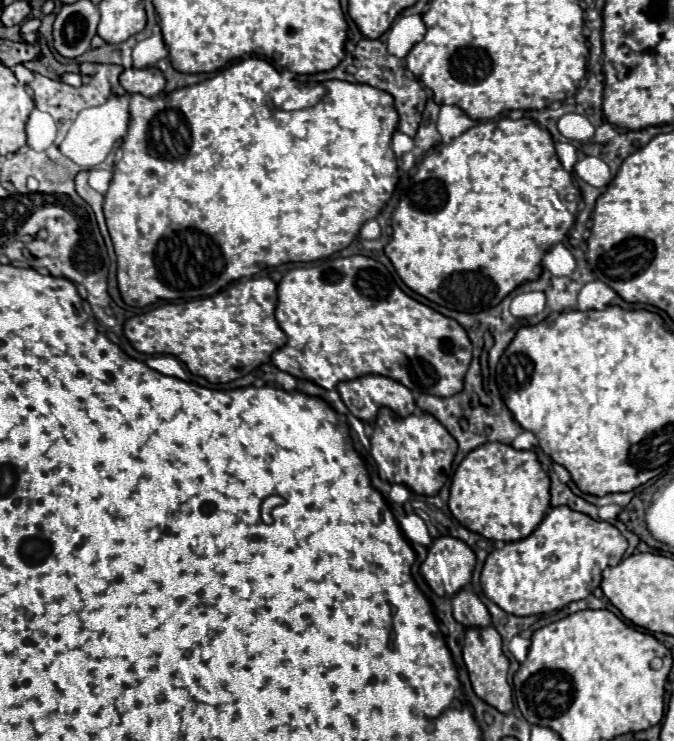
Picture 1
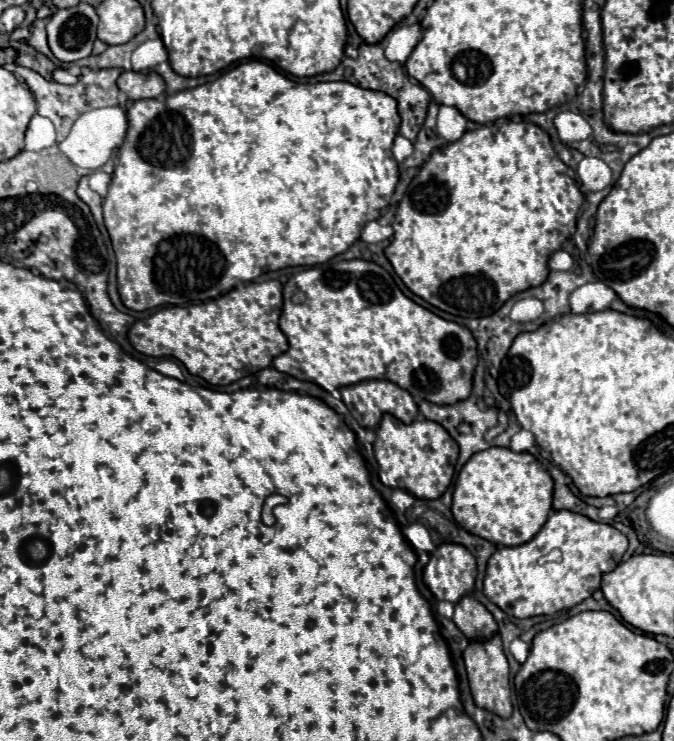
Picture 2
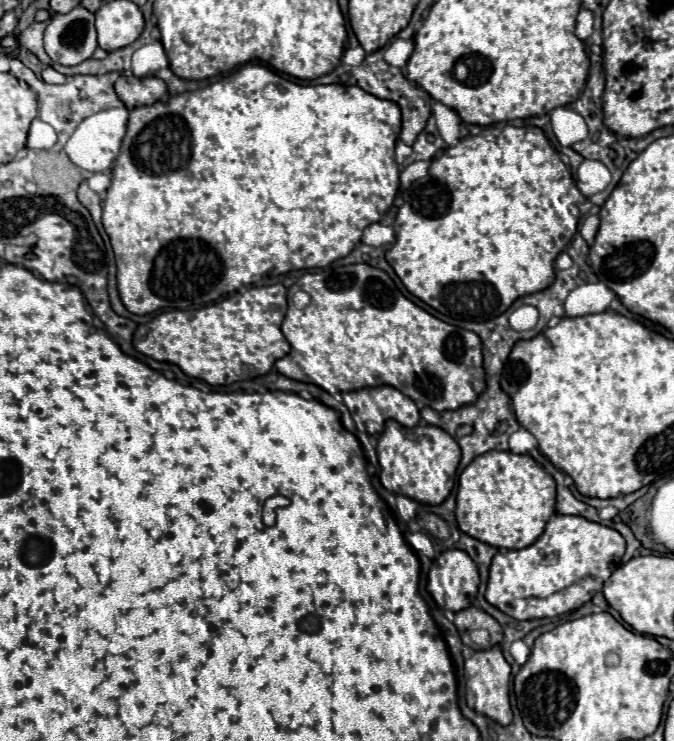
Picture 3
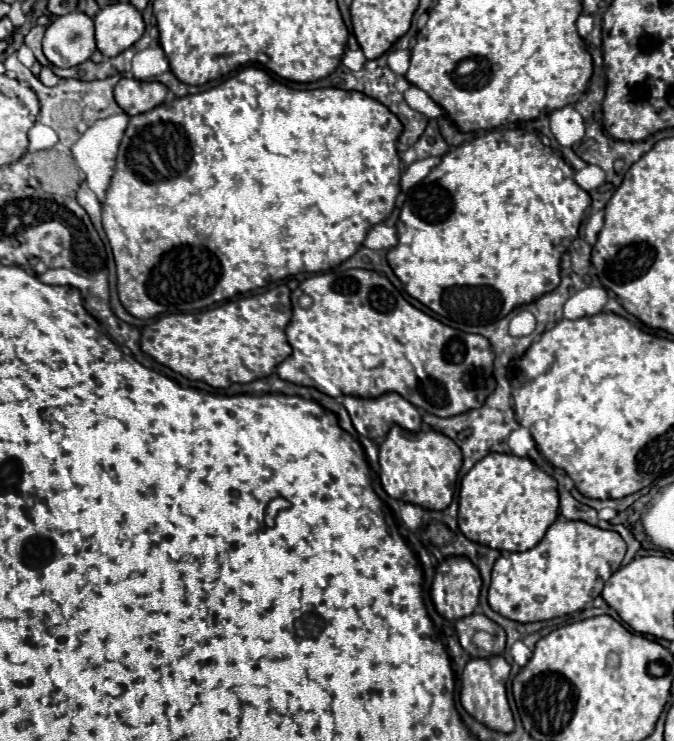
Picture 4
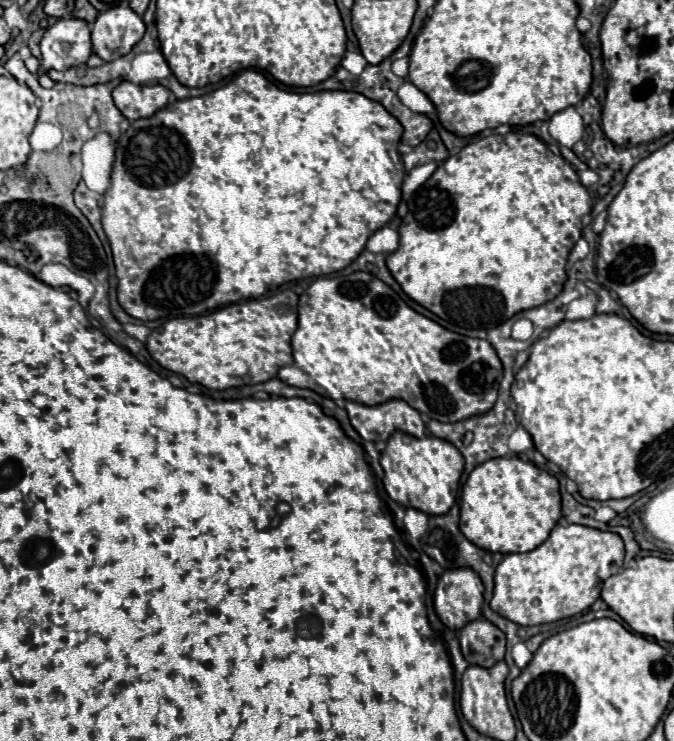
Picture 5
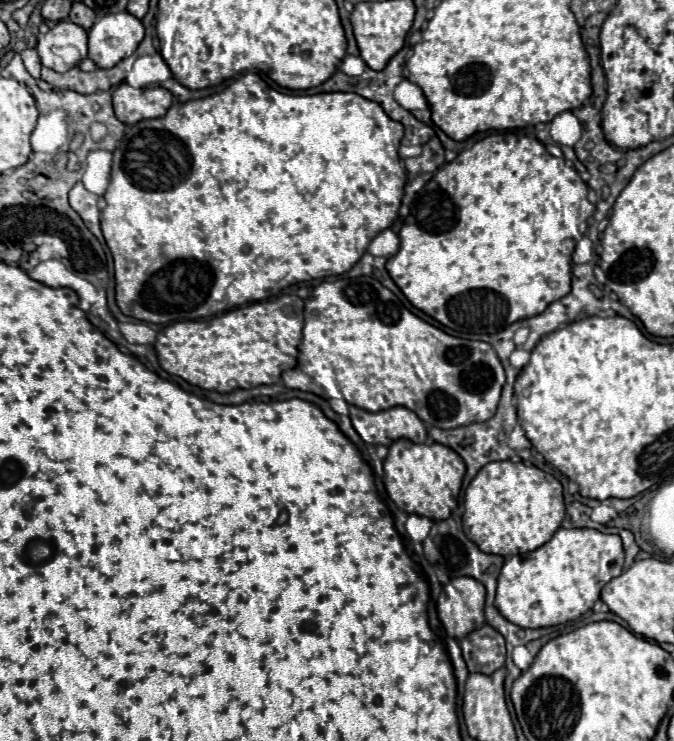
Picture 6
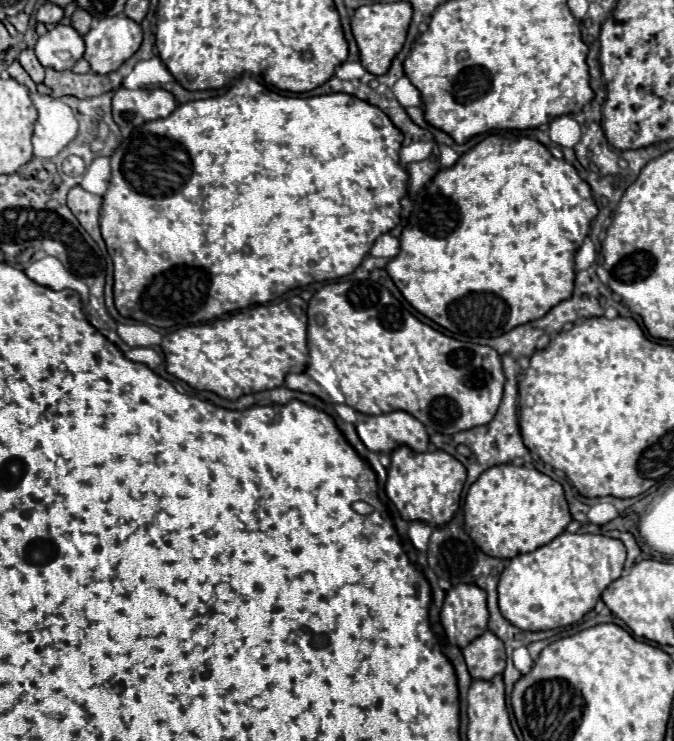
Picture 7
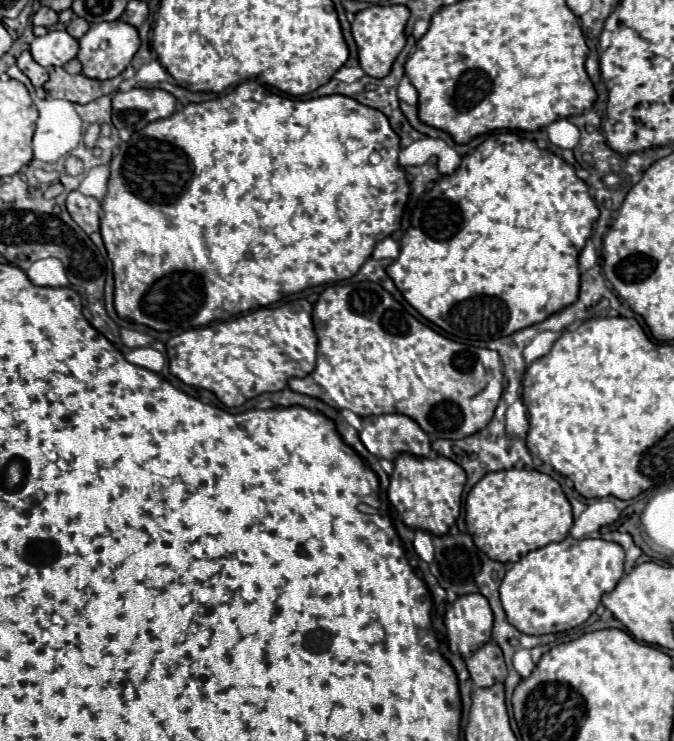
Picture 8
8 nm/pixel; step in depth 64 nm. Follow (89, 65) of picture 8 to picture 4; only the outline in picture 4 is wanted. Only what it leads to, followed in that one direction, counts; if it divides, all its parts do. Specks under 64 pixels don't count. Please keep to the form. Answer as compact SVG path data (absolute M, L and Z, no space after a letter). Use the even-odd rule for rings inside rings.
M116 2L102 8L96 18L96 44L106 56L118 56L144 34L142 14L130 2Z

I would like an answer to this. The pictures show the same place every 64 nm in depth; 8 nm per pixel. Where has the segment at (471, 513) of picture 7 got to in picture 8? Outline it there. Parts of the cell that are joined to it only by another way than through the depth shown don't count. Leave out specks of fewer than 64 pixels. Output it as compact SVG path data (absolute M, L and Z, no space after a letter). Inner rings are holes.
M498 470L488 472L480 482L474 484L466 498L466 528L472 536L474 544L492 560L500 562L516 562L520 556L526 556L528 552L542 548L550 542L560 542L568 536L572 528L572 508L566 500L560 484L550 478L548 474L542 474L538 470Z

